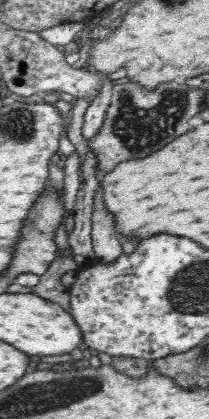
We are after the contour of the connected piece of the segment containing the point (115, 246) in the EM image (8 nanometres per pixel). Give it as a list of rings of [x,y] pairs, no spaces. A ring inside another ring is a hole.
[[[98,189],[96,199],[94,199],[94,215],[92,215],[92,243],[94,243],[94,251],[96,260],[102,265],[116,261],[122,255],[122,247],[116,235],[116,227],[114,227],[114,217],[104,211],[104,203],[102,203],[102,189]]]

